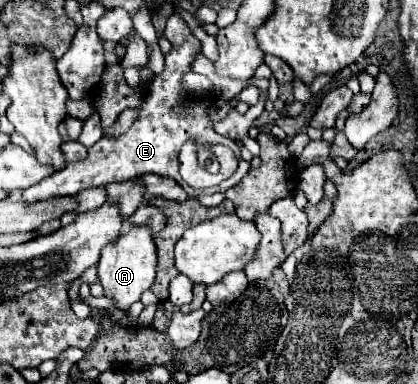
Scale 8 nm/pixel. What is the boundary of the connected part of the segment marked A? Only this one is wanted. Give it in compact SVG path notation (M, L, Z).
M146 226L130 228L126 236L120 236L112 246L106 246L102 250L98 262L98 280L104 288L104 296L112 298L118 310L128 312L128 308L140 300L140 294L152 286L154 276L156 276L156 246Z

